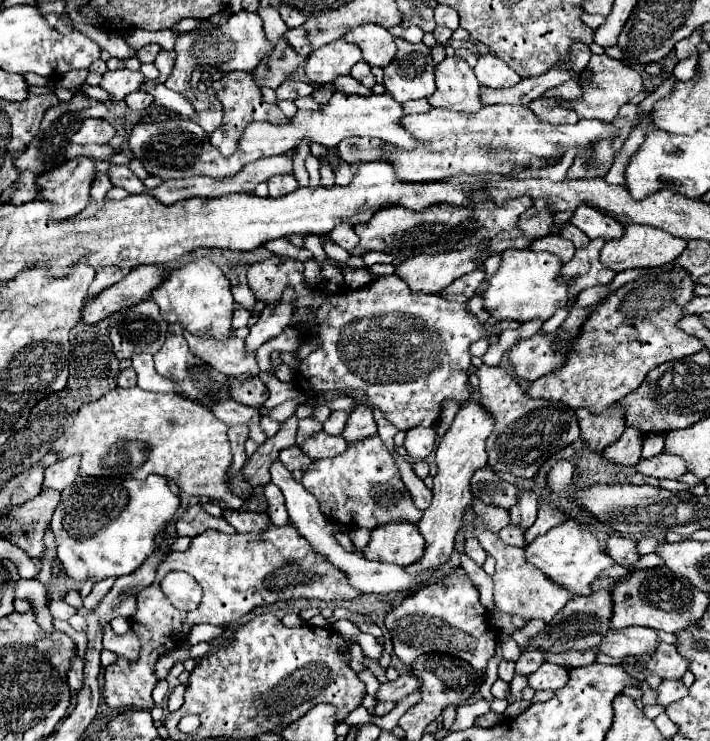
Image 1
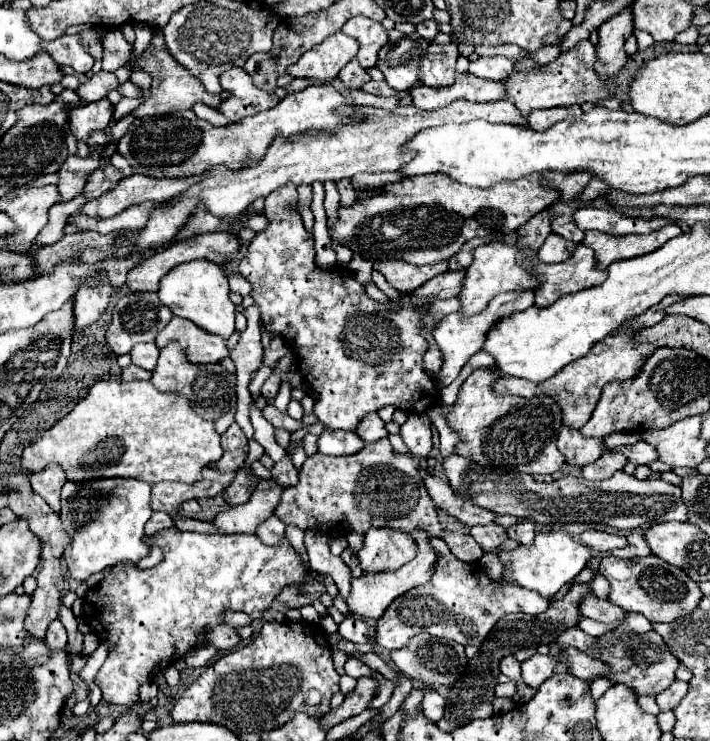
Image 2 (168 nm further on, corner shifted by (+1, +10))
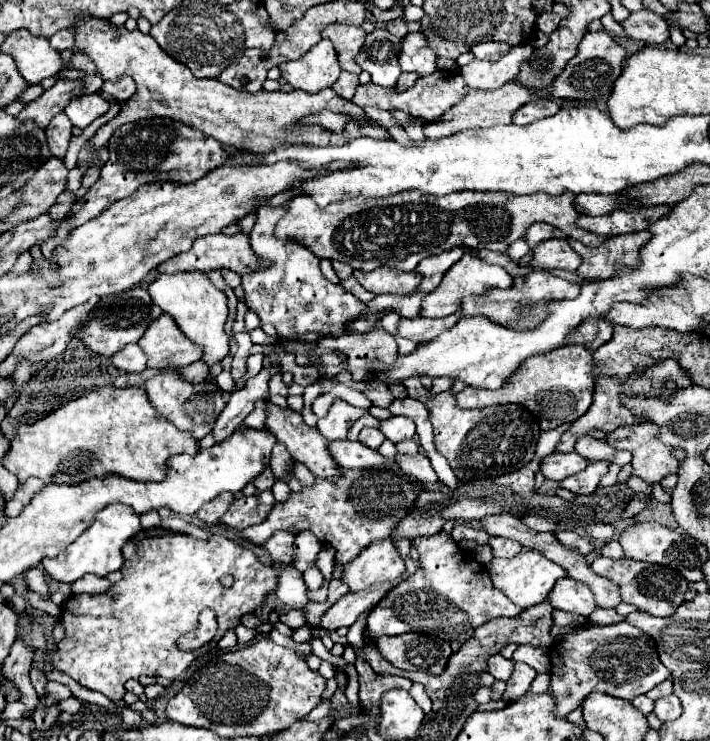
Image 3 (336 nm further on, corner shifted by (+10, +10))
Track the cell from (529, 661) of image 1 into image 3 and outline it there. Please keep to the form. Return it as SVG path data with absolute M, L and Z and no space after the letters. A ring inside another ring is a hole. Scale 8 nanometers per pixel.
M627 621L605 627L579 627L563 641L551 645L551 663L549 693L557 701L557 717L567 717L569 711L595 691L631 701L671 677L669 669L659 661L655 641Z

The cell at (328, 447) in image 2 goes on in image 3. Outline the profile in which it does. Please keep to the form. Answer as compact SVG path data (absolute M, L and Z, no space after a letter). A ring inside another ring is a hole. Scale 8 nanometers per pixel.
M343 439L343 441L329 441L329 453L331 457L337 461L337 465L341 467L357 467L357 469L393 469L395 473L401 473L399 467L381 457L377 451L361 445L359 441L349 441L349 439Z

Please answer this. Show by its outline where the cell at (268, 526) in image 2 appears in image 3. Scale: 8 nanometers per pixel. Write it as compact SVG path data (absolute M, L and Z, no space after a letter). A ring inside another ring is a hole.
M275 531L265 543L263 549L271 555L273 561L277 563L291 563L291 555L293 555L293 533L285 533L285 531Z

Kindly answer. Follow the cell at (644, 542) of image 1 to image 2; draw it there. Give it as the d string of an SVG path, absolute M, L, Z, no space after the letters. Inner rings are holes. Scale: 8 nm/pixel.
M634 531L634 533L630 533L626 537L626 541L628 541L628 545L624 549L616 549L612 553L614 557L618 557L618 559L632 559L632 557L646 557L646 555L650 555L650 549L648 549L642 533Z

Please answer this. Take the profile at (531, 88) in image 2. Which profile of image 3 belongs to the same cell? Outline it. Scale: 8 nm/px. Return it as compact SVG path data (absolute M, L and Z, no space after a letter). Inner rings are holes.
M507 81L503 87L493 89L493 91L481 91L481 89L471 89L467 93L467 97L463 97L457 105L453 105L453 109L449 109L449 113L445 113L441 117L441 121L435 123L425 123L423 131L425 137L447 137L449 133L457 133L461 129L471 129L471 127L493 127L499 123L511 123L513 121L513 113L525 105L525 103L533 103L537 99L551 99L551 91L553 87L547 85L545 89L533 89L527 87L519 81Z

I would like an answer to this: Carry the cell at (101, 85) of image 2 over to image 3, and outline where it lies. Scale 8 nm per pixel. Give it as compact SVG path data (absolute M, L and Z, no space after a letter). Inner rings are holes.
M71 79L57 81L37 101L31 101L19 115L33 117L33 121L37 121L45 129L49 121L69 105L71 99L83 95L83 89L85 85L81 81L71 81Z

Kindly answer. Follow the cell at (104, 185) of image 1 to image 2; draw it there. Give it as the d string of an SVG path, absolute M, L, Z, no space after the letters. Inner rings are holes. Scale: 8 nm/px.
M100 153L96 155L90 155L90 157L76 157L76 155L70 155L62 169L58 169L58 201L56 203L64 203L64 201L70 201L74 199L76 195L82 193L84 185L86 185L86 179L88 175L92 175L100 165Z

